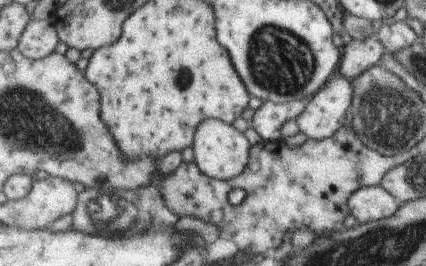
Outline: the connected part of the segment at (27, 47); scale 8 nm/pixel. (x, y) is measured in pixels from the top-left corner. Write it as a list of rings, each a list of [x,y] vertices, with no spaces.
[[[33,19],[21,39],[19,50],[33,60],[47,58],[61,44],[59,32],[49,19]]]

